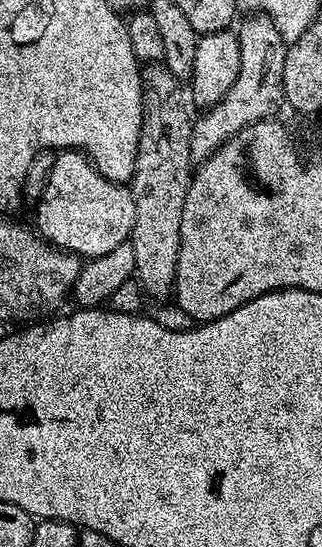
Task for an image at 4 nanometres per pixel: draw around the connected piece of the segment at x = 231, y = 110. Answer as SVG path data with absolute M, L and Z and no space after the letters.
M249 16L242 24L241 30L236 31L239 40L241 63L239 76L235 84L223 96L221 102L216 102L213 107L200 119L193 123L191 132L191 156L195 160L204 160L213 155L228 138L235 136L243 128L254 126L256 122L272 119L277 110L277 105L282 105L285 97L283 84L283 66L287 43L285 38L275 28L270 18L264 16Z

